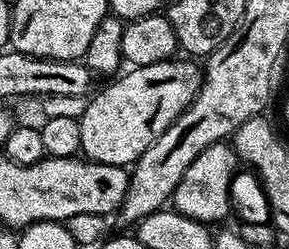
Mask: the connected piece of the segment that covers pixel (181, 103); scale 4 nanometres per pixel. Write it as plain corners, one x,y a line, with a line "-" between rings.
183,57
167,59
163,63
158,63
157,65
145,65
144,67
131,67
130,70
128,70
129,72
128,75
125,76
124,79
116,78
114,81
111,81
111,82
116,81
116,83
109,84
108,87
104,89
104,91
97,92
98,90
96,90
94,94
90,96
90,99
92,98
91,103
89,99
89,102
86,104
86,106
83,107
81,114
78,116
78,121
79,121
79,124
81,125
81,145
83,146
82,154
86,156
86,158
90,159
92,163
104,163
105,165
117,165
118,167
125,167
125,168
130,168
132,165
134,165
134,163
138,161
138,159
140,159
140,157
142,157
142,155
145,153
145,149
149,149
149,145
153,145
153,141
157,141
157,137
161,137
161,133
165,133
165,129
169,129
169,125
173,125
173,121
177,121
177,117
181,117
181,113
185,113
185,109
197,97
197,93
199,92
199,87
203,84
203,71
201,70
200,64
198,67
198,65
195,64
198,62
188,61
186,58
183,58
184,59
183,60
182,58

